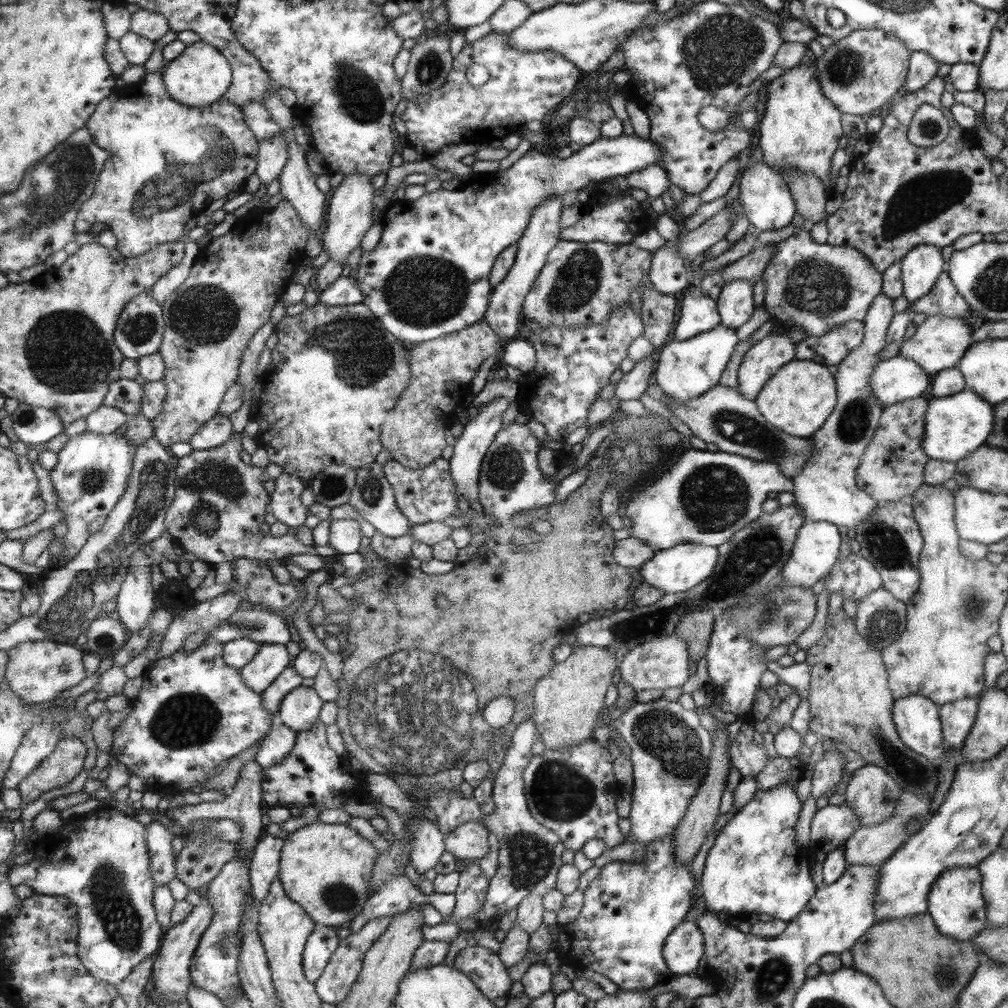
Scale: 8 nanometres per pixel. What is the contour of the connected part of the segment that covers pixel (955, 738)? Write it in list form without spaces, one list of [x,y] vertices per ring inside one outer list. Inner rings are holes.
[[[981,694],[939,706],[943,743],[947,749],[957,751],[963,746],[962,742],[967,738],[969,729],[976,722]]]

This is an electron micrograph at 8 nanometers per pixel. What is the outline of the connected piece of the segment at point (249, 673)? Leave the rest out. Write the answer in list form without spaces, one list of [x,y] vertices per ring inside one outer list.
[[[262,643],[259,654],[240,670],[245,684],[263,694],[291,664],[291,654],[285,644]]]

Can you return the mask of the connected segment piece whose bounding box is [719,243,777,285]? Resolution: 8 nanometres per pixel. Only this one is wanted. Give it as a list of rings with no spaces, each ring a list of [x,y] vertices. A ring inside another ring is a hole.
[[[756,244],[744,257],[723,266],[719,272],[721,280],[724,283],[729,283],[732,280],[746,280],[751,285],[759,282],[763,270],[767,266],[769,255],[772,255],[776,244]]]

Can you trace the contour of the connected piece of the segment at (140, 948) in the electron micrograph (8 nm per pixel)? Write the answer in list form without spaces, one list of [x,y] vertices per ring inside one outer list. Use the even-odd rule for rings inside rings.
[[[112,806],[109,808],[107,814],[96,812],[93,809],[87,815],[68,818],[68,820],[64,821],[64,825],[57,833],[49,834],[47,837],[35,835],[33,837],[35,845],[32,849],[34,857],[31,862],[25,865],[13,865],[9,871],[10,883],[13,886],[26,884],[33,889],[35,894],[39,893],[42,895],[65,896],[69,898],[73,904],[77,905],[77,908],[80,910],[80,935],[78,942],[78,946],[80,947],[80,960],[84,966],[88,968],[90,974],[95,977],[95,979],[107,982],[111,986],[119,984],[119,982],[123,983],[125,979],[131,977],[133,970],[137,969],[137,966],[141,965],[141,962],[158,954],[164,942],[165,931],[163,930],[161,923],[158,921],[158,914],[156,906],[154,905],[154,890],[156,883],[154,882],[153,875],[151,874],[151,857],[149,854],[146,834],[146,826],[133,819],[131,813],[122,813],[121,811],[114,809]]]

